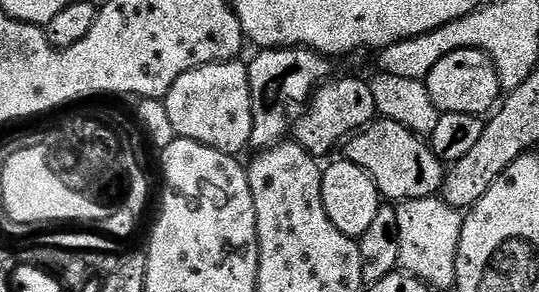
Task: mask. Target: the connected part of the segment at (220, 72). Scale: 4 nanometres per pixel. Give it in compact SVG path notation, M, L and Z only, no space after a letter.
M226 60L222 64L205 64L196 70L188 70L188 74L180 74L180 78L176 78L164 101L176 137L200 142L235 158L241 157L241 152L250 148L252 94L245 63Z

